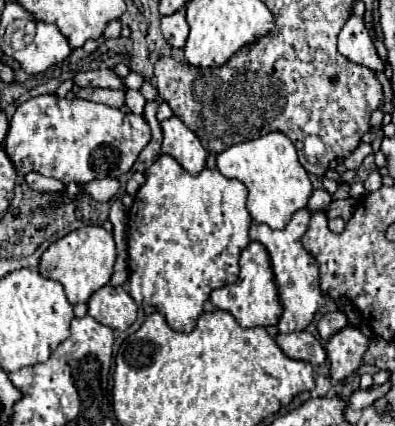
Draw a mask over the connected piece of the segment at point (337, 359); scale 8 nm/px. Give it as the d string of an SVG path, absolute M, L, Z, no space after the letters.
M349 326L331 336L325 344L325 352L331 364L331 378L343 382L345 378L353 376L363 362L367 346L369 338L363 336L355 326Z

